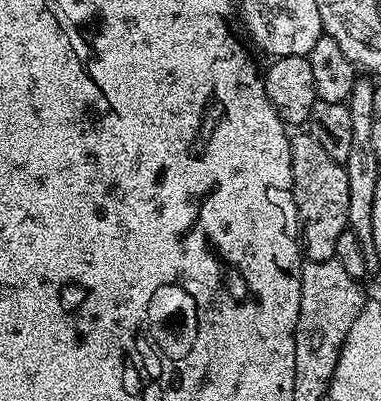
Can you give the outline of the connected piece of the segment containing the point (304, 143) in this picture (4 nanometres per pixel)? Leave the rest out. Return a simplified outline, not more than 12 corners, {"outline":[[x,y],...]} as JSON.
{"outline":[[306,131],[291,137],[291,190],[307,261],[348,232],[349,175]]}

